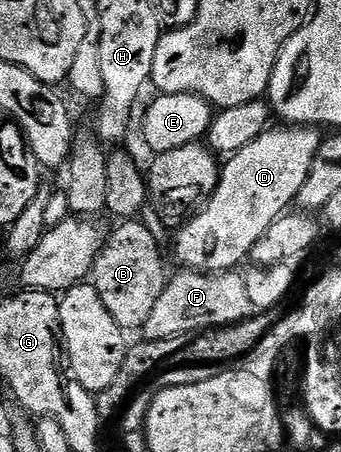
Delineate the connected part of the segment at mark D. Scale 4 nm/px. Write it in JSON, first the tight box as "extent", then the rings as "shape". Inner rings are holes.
{"extent":[173,127,323,273],"shape":[[[270,127],[259,139],[247,143],[243,151],[232,154],[229,161],[220,166],[217,186],[208,201],[204,202],[190,216],[184,225],[176,230],[177,242],[173,253],[177,256],[178,266],[195,273],[228,273],[238,268],[241,260],[252,254],[255,243],[263,239],[263,231],[271,227],[296,202],[303,183],[315,163],[315,155],[323,140],[323,133],[317,127]]]}

